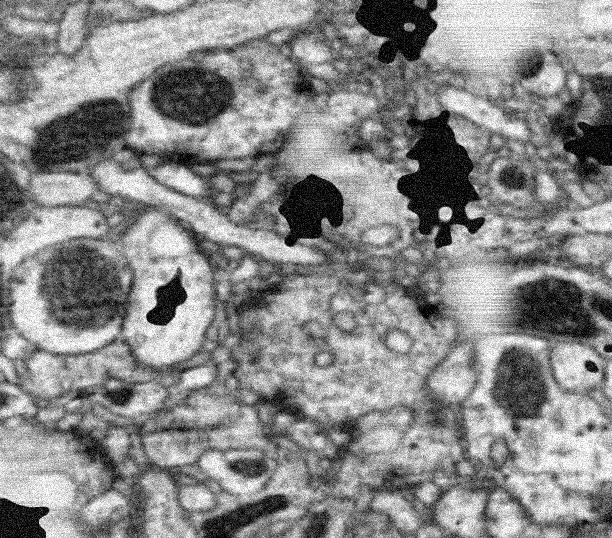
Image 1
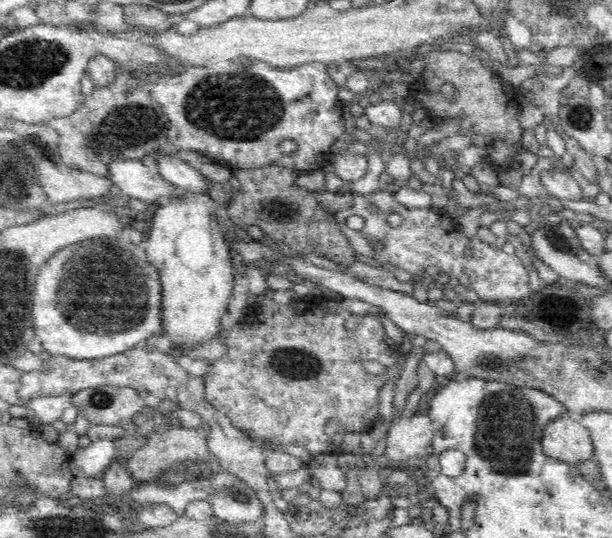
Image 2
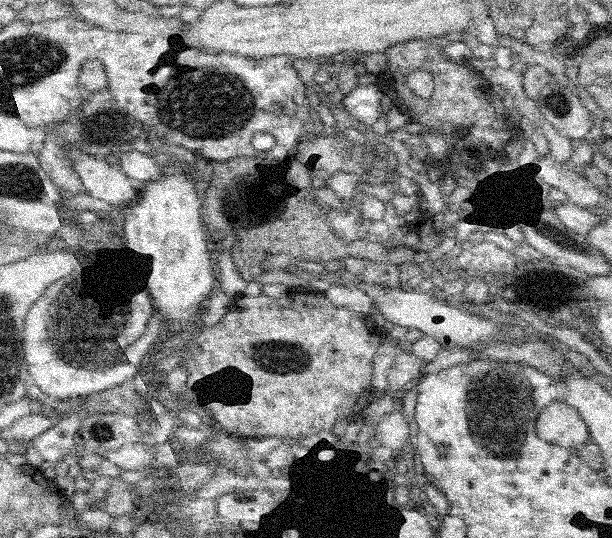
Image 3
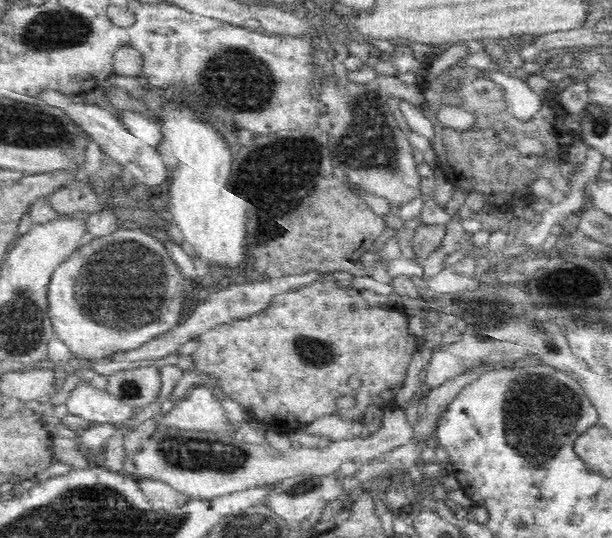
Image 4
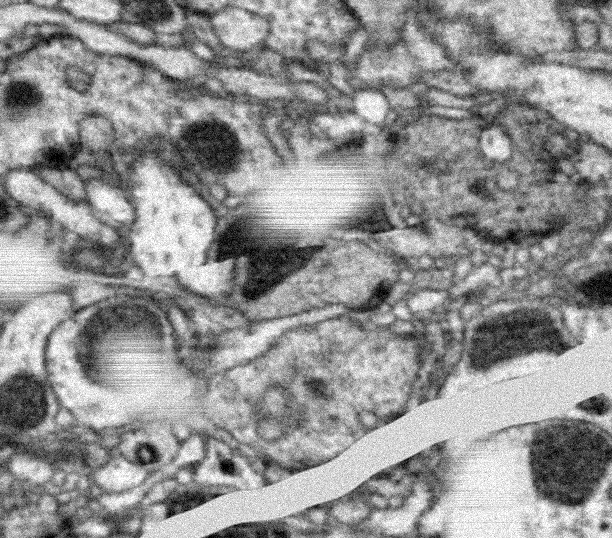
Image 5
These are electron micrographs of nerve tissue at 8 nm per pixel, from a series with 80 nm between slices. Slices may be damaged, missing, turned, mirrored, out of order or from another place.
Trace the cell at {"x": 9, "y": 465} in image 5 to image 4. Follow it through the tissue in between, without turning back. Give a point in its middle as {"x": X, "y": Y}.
{"x": 28, "y": 385}

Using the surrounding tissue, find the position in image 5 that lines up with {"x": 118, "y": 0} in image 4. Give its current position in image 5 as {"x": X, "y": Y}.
{"x": 75, "y": 61}

